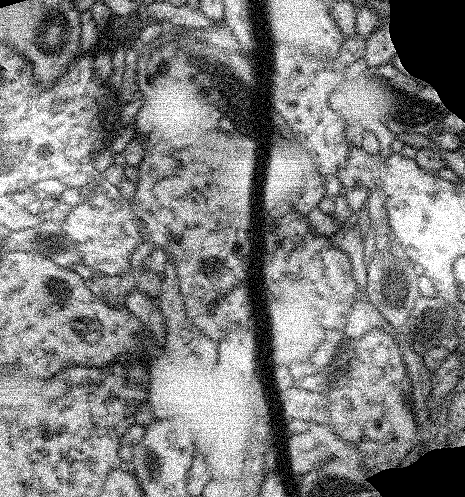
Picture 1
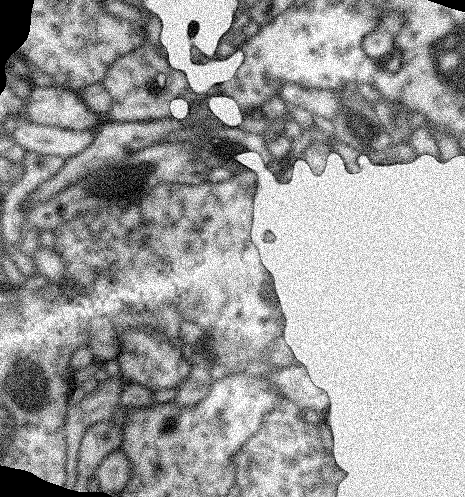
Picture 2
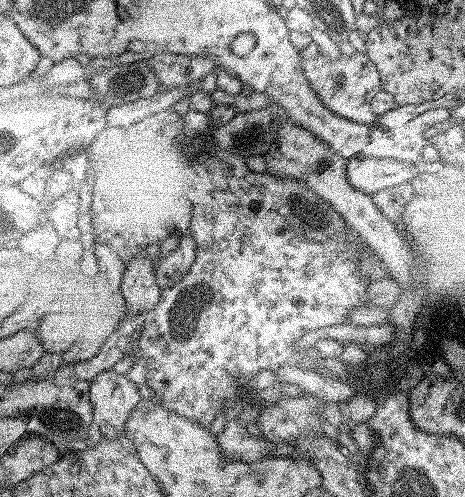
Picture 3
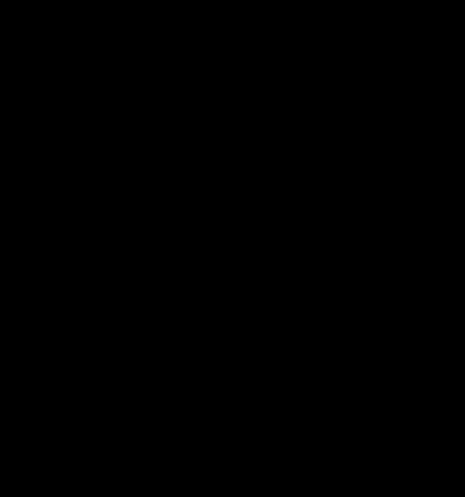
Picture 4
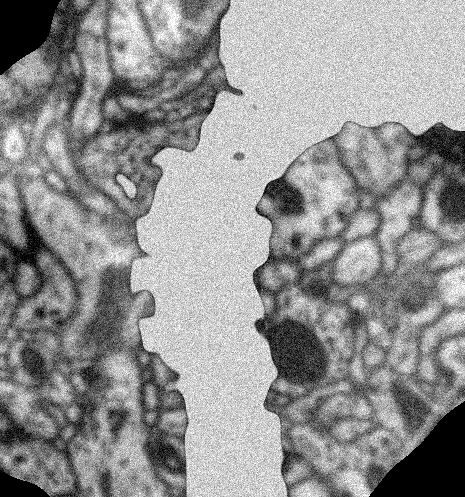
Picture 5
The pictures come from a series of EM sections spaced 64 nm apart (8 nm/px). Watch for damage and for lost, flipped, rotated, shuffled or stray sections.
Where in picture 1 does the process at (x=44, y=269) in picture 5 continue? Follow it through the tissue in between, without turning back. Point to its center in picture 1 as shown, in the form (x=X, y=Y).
(x=294, y=83)

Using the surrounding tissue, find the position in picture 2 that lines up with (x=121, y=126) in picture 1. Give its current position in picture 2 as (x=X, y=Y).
(x=90, y=284)

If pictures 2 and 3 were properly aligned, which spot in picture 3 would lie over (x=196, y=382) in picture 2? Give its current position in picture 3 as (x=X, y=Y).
(x=237, y=430)

